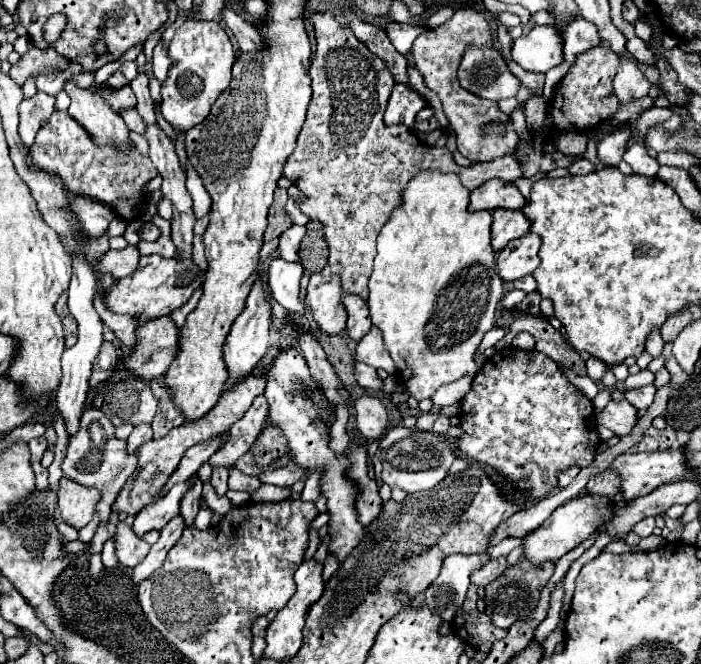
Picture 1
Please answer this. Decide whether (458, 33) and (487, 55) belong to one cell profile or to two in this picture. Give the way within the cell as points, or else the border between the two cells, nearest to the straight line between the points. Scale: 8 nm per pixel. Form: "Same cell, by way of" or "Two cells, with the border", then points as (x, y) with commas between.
Two cells, with the border (496, 45), (482, 47), (471, 45), (469, 48), (466, 48), (464, 50), (463, 56), (461, 57), (460, 67), (457, 69), (457, 79), (460, 84)

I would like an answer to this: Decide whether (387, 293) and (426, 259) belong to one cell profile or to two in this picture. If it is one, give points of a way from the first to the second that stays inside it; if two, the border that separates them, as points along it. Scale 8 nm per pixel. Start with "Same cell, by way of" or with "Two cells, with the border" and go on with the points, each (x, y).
Same cell, by way of (428, 270)

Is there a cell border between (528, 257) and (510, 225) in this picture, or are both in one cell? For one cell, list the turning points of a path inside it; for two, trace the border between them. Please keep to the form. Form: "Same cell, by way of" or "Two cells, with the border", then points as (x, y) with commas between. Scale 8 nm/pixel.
Two cells, with the border (497, 253), (502, 251), (508, 245), (508, 242), (530, 232)

